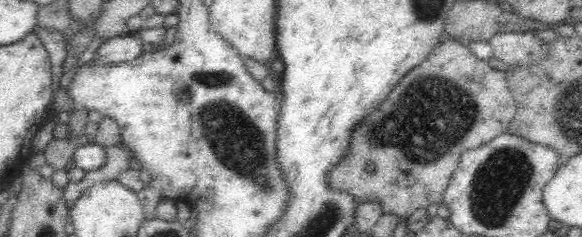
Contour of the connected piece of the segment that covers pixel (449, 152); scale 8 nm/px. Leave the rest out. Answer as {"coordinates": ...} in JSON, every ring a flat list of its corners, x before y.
{"coordinates":[[446,39,444,42,440,42,418,66,415,66,398,81,398,84,392,88,392,92,388,94,388,98,384,100,384,104,378,106,378,112,374,110,374,112,368,114,358,126,354,126,354,130,352,130,352,134,350,134,350,142,348,142,346,154,344,154,342,160,334,166,334,170,330,169,328,174,326,174,326,177,328,177,328,185,338,192,351,194,358,203,364,202,364,200,370,200,370,198,375,198,375,200,381,202,382,214,392,213,399,216,399,218,409,218,418,208,428,210,430,204,439,205,443,203,442,196,446,190,447,182,452,177,454,170,458,168,458,162,460,162,462,152,472,150,472,148,478,148,478,146,482,146,482,144,488,144,492,138,509,132,508,126,512,118,516,116,516,108,516,101,509,87,507,72,491,68,488,65,488,61,476,58,467,46,462,44,461,40]]}

